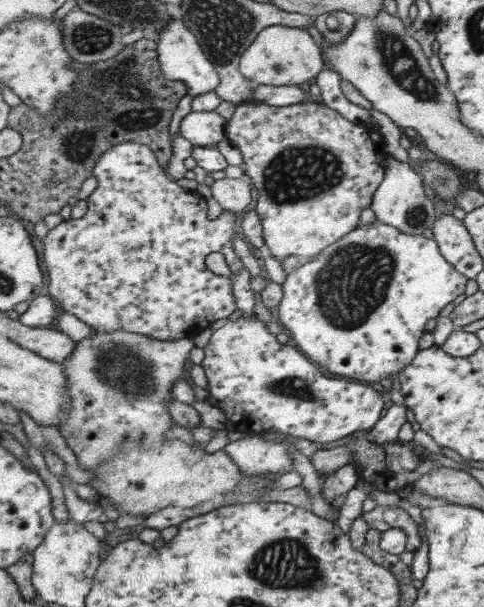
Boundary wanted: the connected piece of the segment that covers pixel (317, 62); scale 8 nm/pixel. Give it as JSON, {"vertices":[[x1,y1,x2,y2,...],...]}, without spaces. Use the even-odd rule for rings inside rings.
{"vertices":[[271,25,263,29,241,57,240,71,255,84,301,85,315,79,324,69,325,57,320,45,305,28]]}

